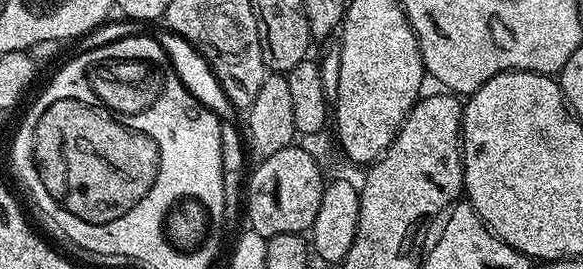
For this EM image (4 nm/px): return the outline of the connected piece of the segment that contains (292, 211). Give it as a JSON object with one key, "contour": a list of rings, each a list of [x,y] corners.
{"contour":[[[299,144],[281,148],[273,156],[262,159],[255,171],[250,171],[245,186],[245,218],[250,229],[265,239],[278,234],[303,234],[310,231],[321,207],[325,177],[319,171],[320,163]]]}

